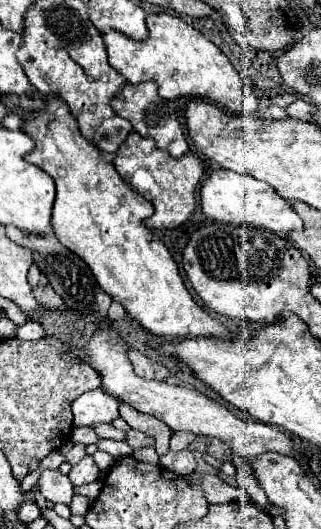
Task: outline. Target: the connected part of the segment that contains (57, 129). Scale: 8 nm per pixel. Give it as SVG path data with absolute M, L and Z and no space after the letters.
M59 97L47 99L43 111L31 113L25 119L23 131L29 133L31 139L35 141L35 149L33 153L27 155L27 161L47 171L57 185L57 197L51 217L51 225L57 239L89 265L91 273L95 275L95 281L101 285L105 293L109 293L115 301L119 301L143 329L165 341L183 341L193 337L233 339L233 333L221 321L213 319L205 309L201 309L195 303L195 299L191 297L191 293L183 283L183 277L171 253L167 251L163 241L143 225L143 219L153 215L153 205L119 177L113 163L105 161L103 153L91 141L85 141L77 121L73 119L67 105Z

